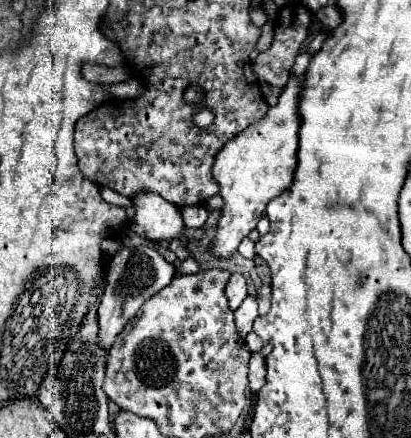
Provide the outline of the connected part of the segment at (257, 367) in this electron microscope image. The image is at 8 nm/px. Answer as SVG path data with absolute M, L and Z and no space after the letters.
M256 353L252 355L248 379L250 379L250 391L252 393L258 393L264 387L264 383L266 383L266 363L264 363L262 355L256 355Z

